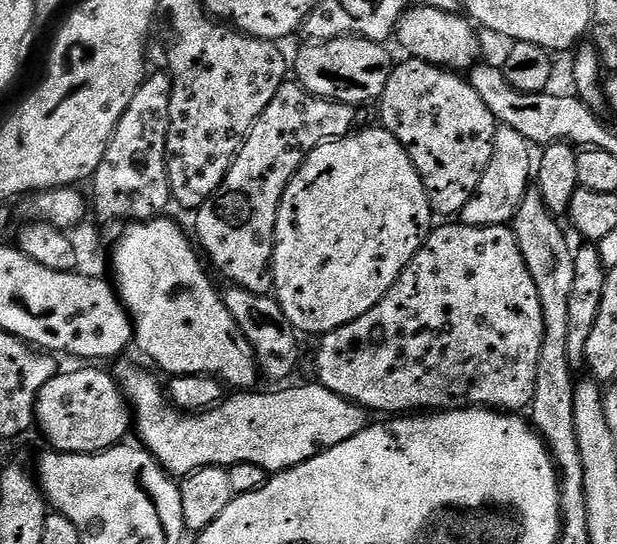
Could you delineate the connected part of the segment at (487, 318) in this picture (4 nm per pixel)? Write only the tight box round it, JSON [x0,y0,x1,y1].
[315,225,545,416]

